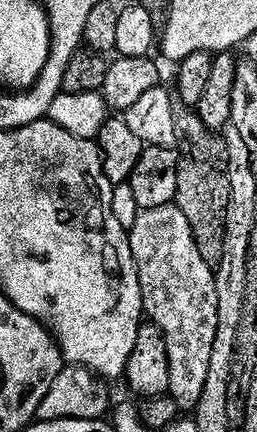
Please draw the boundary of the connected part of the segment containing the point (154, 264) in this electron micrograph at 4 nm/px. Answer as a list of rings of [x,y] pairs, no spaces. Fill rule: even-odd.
[[[176,205],[141,212],[128,234],[138,270],[145,318],[164,333],[168,350],[169,396],[181,412],[193,412],[204,393],[216,341],[215,268],[204,261],[192,225],[188,225],[188,217],[184,217]]]

